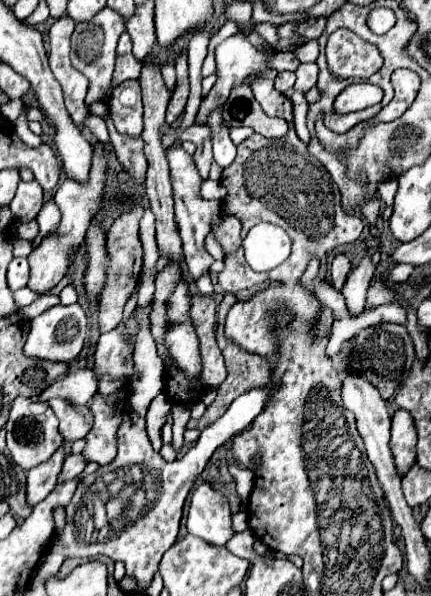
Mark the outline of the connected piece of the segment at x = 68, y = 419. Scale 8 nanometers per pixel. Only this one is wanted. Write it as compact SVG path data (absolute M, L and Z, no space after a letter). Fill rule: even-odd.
M50 399L48 403L60 419L58 429L64 441L74 443L88 435L88 431L92 429L92 413L88 411L88 407L76 407L64 399Z

